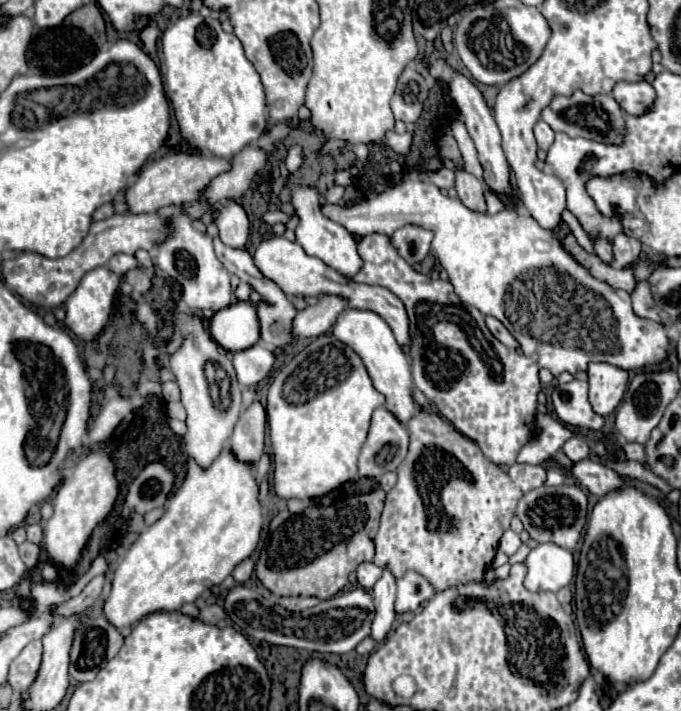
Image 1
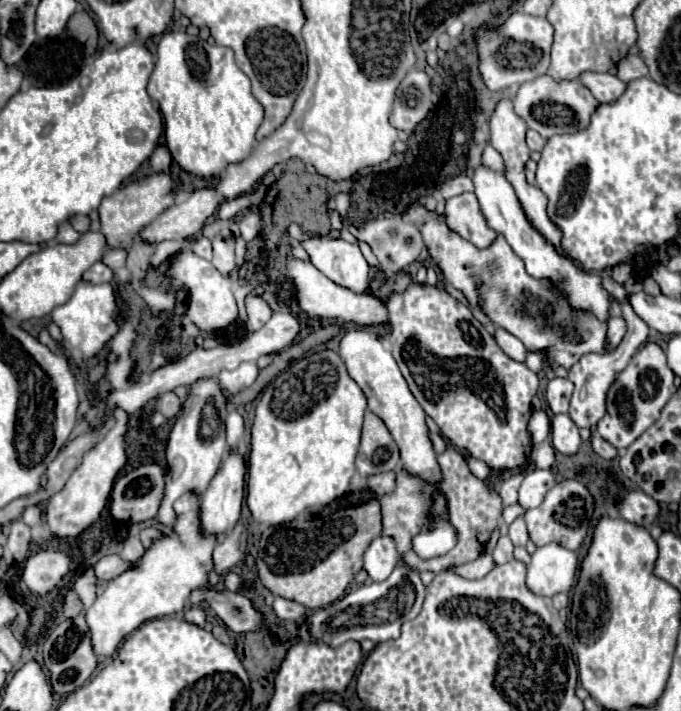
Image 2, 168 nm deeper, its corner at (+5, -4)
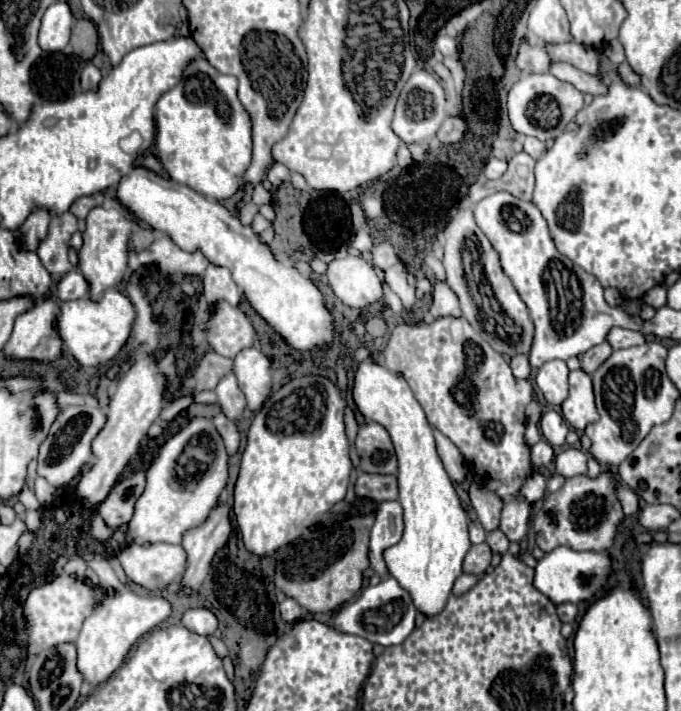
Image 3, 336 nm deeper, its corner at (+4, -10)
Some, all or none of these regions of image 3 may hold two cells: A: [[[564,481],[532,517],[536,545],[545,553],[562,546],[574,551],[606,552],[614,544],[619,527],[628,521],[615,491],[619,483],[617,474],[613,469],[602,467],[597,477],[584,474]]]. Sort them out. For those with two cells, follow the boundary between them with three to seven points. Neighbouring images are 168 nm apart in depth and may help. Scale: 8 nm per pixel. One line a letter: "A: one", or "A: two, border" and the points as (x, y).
A: one

